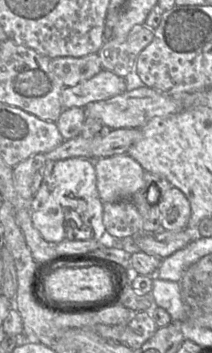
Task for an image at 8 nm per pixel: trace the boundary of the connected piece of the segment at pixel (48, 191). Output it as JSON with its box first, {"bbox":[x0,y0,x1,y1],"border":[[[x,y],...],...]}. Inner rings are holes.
{"bbox":[31,157,106,243],"border":[[[72,157],[47,161],[43,179],[31,202],[31,219],[34,227],[49,243],[68,240],[99,240],[106,229],[103,224],[103,202],[97,189],[94,160]]]}

